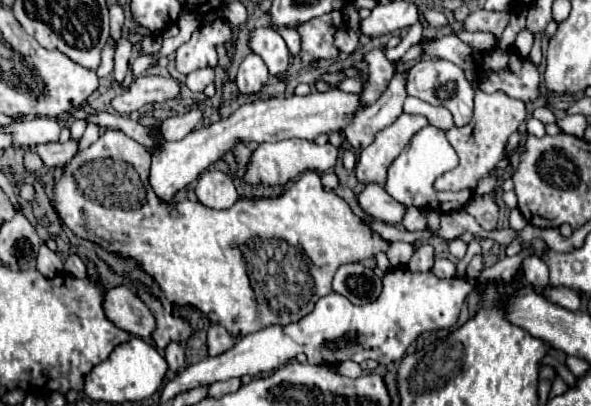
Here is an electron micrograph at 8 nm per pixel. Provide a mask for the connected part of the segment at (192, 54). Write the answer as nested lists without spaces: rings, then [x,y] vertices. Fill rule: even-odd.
[[[216,19],[210,25],[200,25],[192,37],[178,47],[176,51],[176,69],[184,75],[202,69],[202,67],[216,67],[218,53],[216,53],[216,39],[214,37],[232,37],[232,29],[224,19]]]

